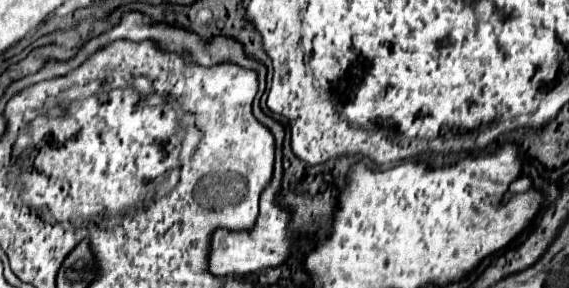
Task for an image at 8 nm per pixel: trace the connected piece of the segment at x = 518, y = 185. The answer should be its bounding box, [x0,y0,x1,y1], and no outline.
[503,177,531,203]

